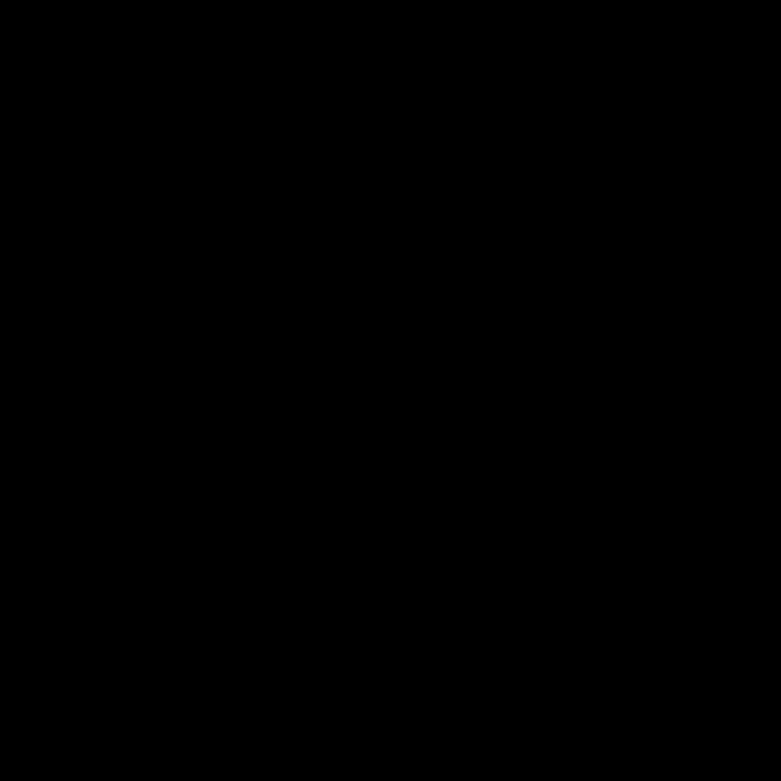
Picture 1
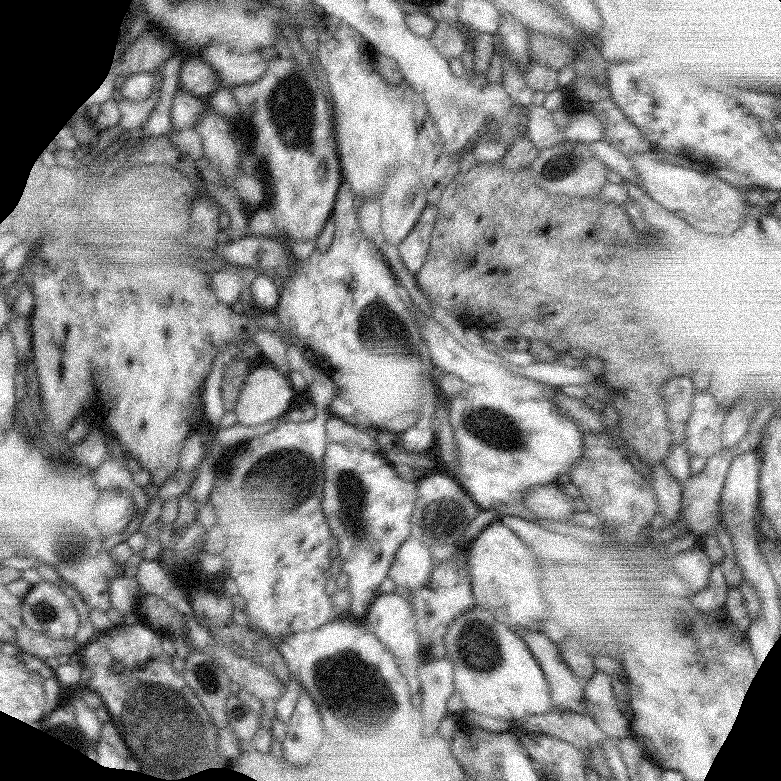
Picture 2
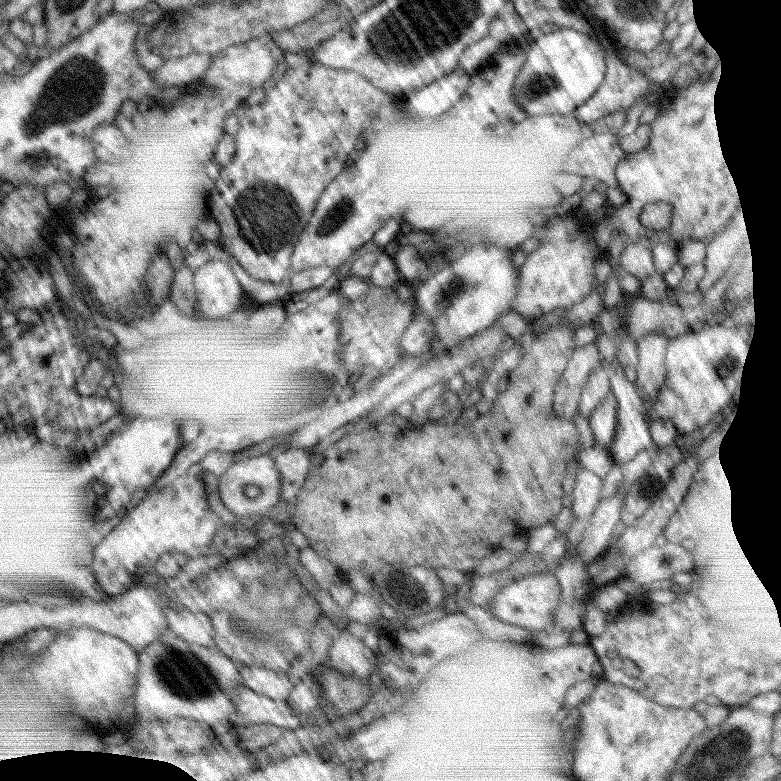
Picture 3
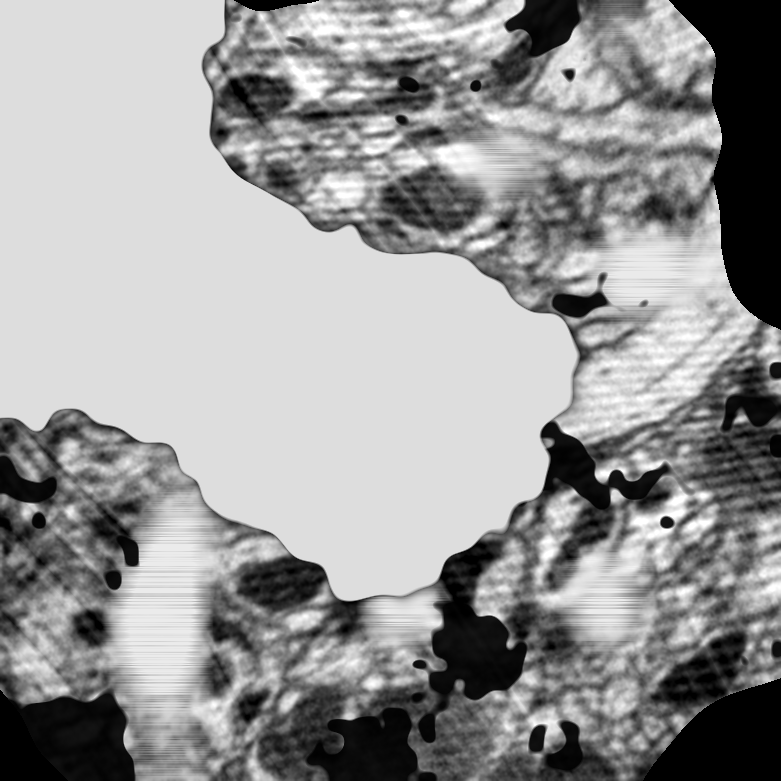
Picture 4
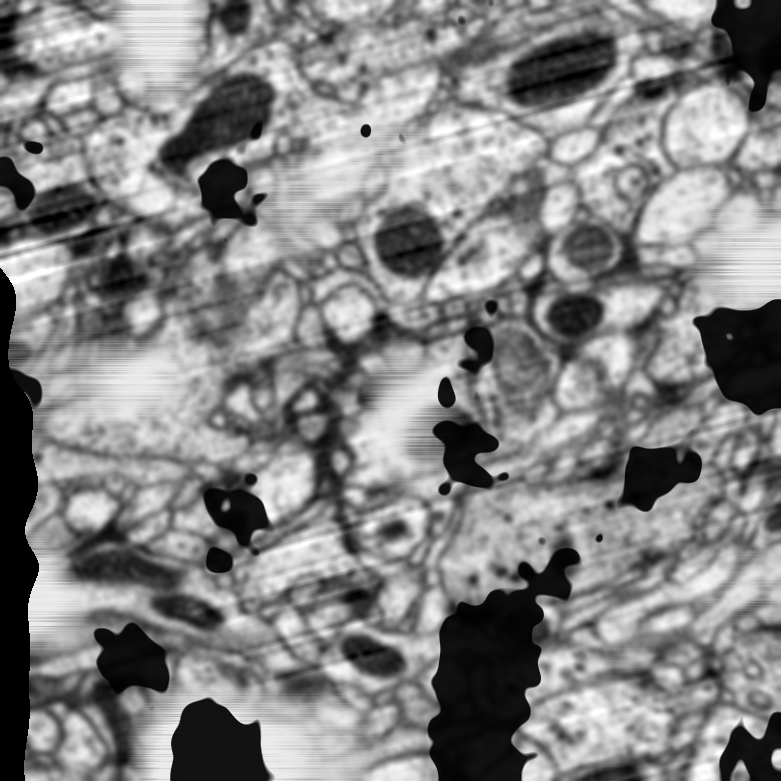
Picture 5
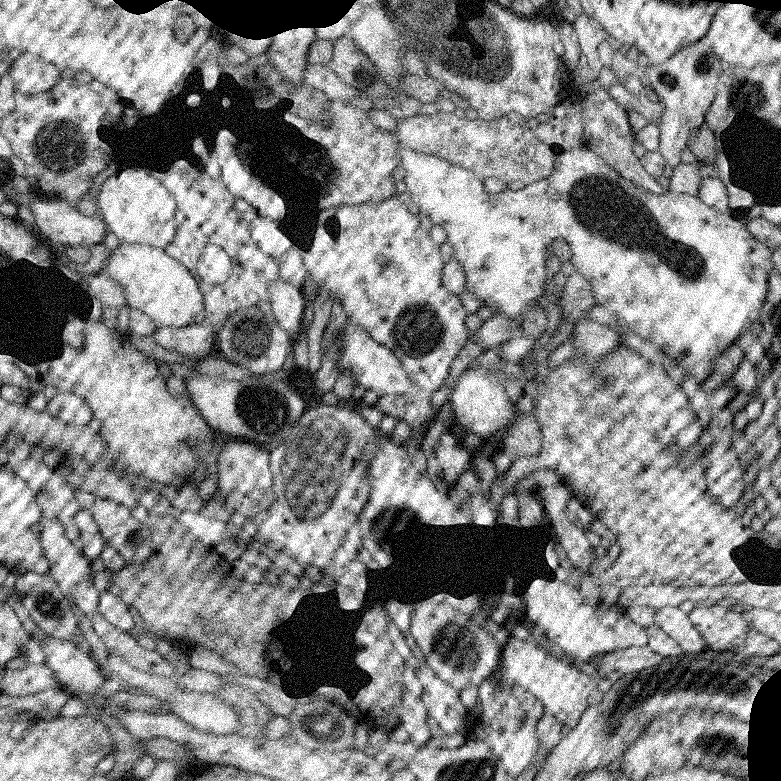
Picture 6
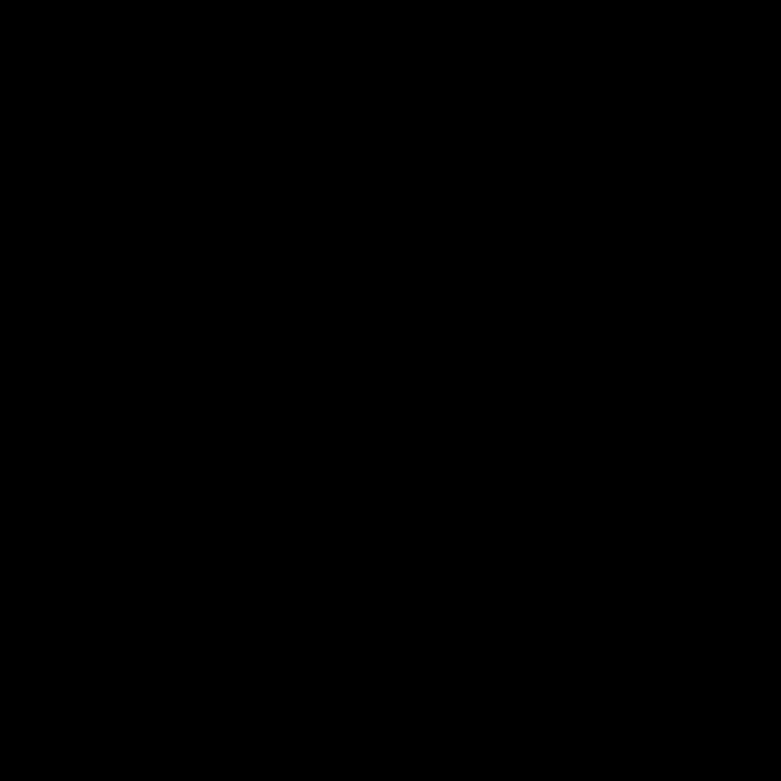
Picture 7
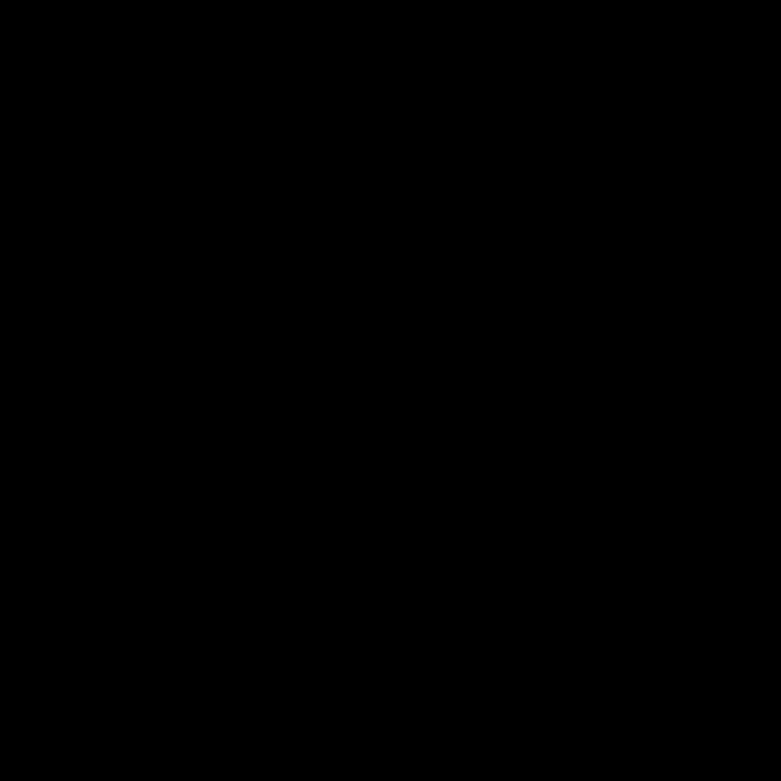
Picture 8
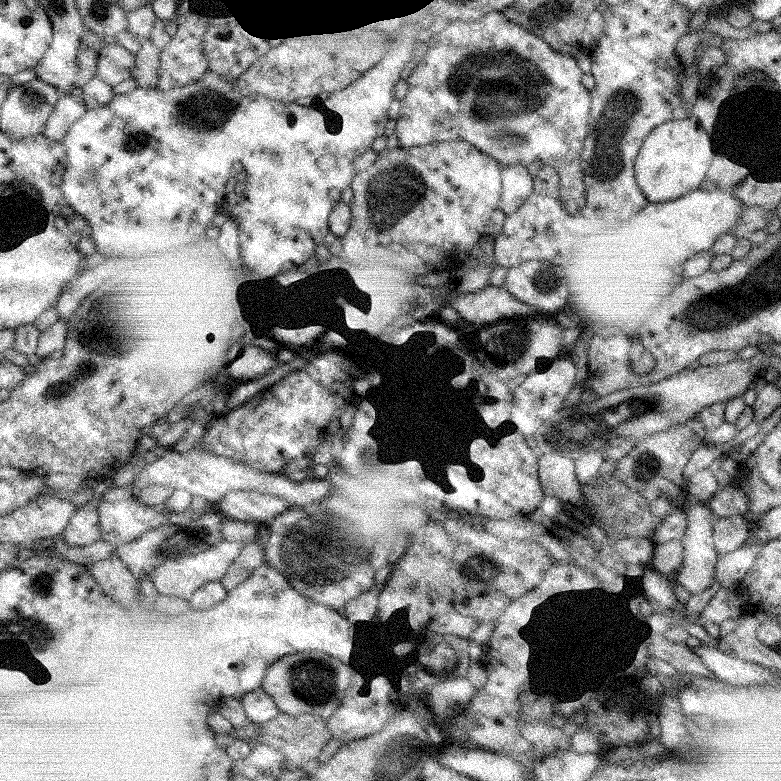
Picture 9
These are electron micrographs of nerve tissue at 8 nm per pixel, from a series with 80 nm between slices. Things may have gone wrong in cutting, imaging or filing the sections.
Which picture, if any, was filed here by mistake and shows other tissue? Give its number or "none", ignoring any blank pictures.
4

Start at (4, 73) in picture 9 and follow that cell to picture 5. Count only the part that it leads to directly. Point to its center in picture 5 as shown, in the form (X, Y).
(58, 36)

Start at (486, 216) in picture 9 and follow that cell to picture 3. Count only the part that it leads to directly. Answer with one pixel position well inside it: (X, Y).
(287, 151)

